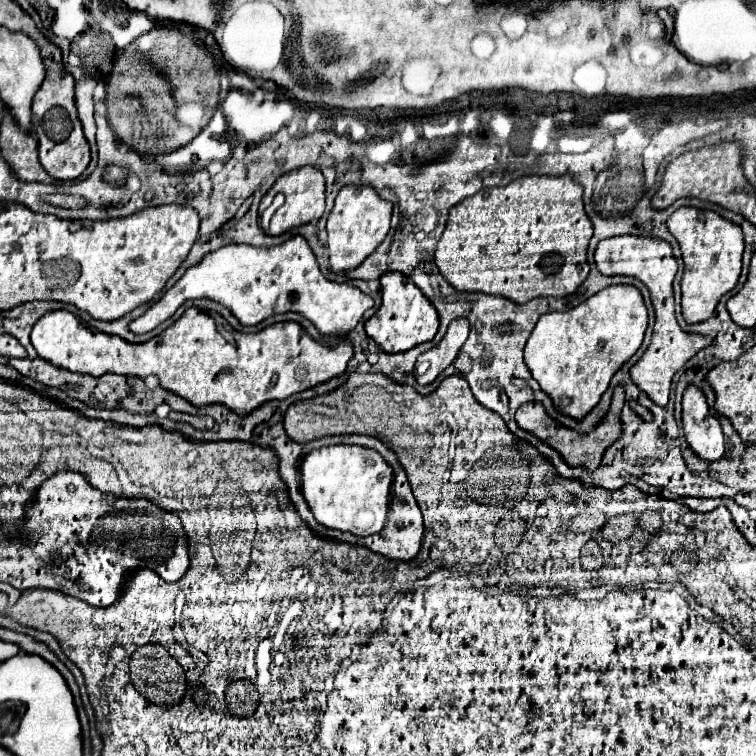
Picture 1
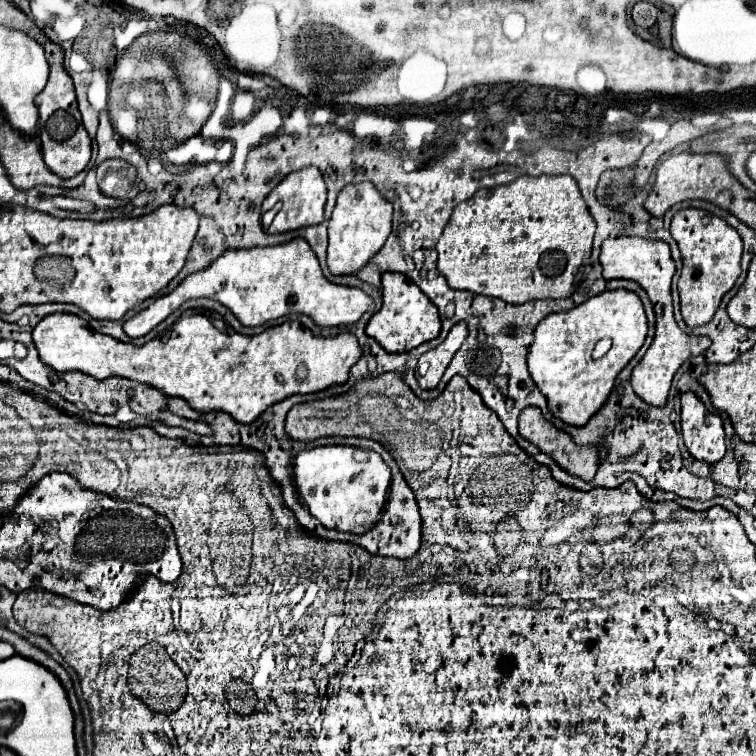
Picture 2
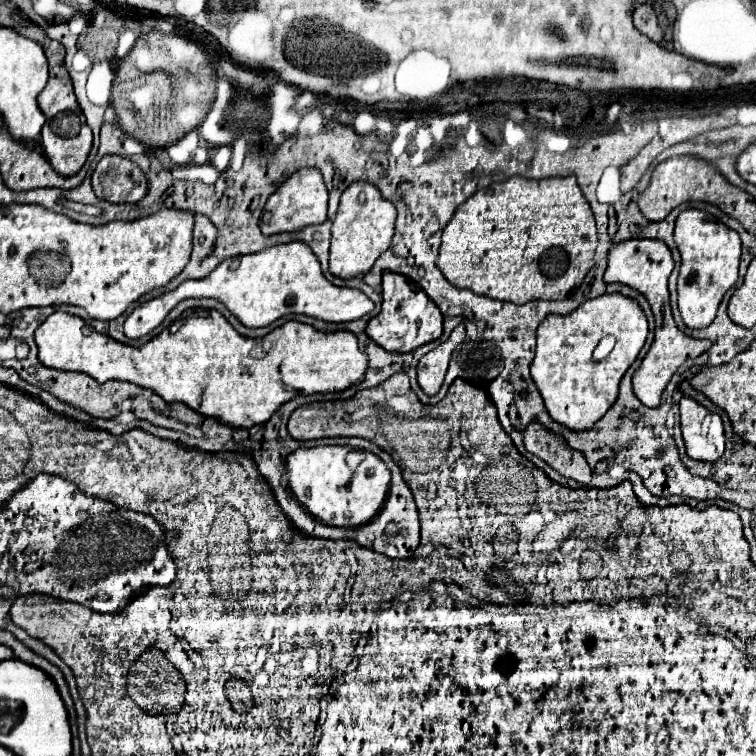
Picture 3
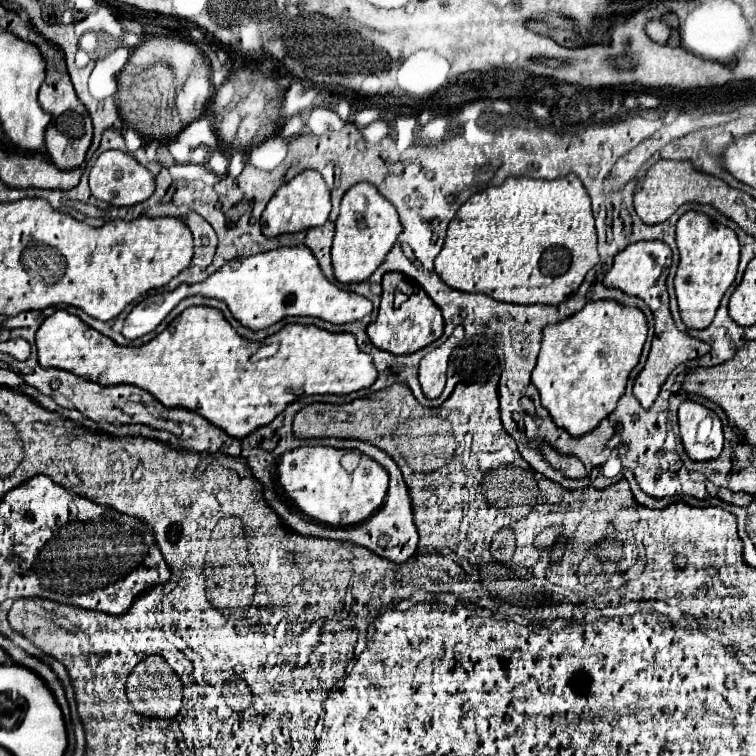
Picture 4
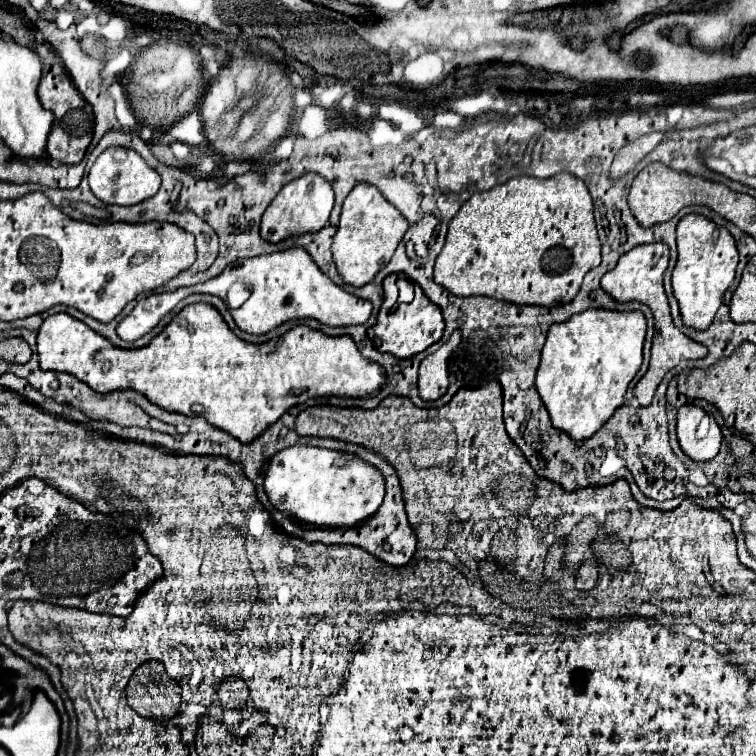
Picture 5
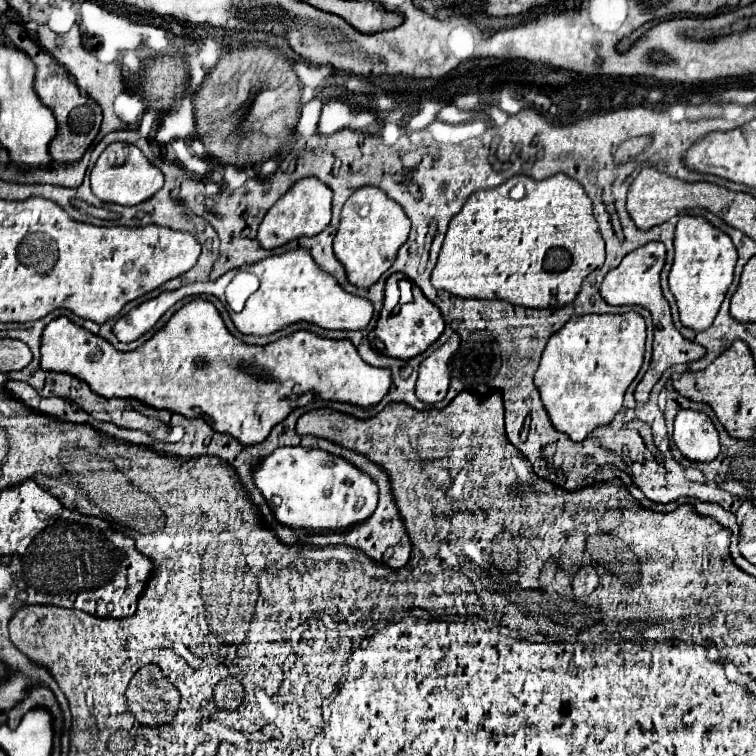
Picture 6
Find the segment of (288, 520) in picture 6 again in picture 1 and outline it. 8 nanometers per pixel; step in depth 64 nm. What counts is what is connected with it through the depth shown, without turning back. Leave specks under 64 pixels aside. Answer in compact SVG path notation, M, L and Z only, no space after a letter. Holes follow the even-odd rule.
M350 444L312 450L300 462L300 476L304 498L322 526L356 536L378 534L384 528L392 510L392 466L376 450Z

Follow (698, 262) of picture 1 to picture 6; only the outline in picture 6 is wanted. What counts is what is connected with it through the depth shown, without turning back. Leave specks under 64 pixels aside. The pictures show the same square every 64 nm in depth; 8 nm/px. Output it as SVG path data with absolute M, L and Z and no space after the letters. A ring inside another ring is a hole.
M680 216L676 224L674 250L676 250L676 256L674 256L670 276L668 276L668 284L676 298L680 320L684 326L696 332L702 332L712 324L726 296L726 290L732 284L738 252L730 236L722 232L720 228L712 226L702 216Z

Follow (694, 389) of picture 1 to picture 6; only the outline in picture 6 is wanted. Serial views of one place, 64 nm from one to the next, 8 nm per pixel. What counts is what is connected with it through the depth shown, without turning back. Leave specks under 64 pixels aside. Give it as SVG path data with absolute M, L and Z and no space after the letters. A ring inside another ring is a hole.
M680 410L674 420L674 444L684 458L712 462L720 452L718 430L704 412Z

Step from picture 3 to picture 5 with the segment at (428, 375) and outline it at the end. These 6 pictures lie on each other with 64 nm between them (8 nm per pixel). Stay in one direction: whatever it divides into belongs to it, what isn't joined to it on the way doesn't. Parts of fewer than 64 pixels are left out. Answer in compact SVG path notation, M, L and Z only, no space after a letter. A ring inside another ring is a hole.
M454 330L452 336L432 354L428 354L420 362L420 378L418 378L418 390L422 400L438 400L448 390L448 358L452 350L460 344L462 332Z

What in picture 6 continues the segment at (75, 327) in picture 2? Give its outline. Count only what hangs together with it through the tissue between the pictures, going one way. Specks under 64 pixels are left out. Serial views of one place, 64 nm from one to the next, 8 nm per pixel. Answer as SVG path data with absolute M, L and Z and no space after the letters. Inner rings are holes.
M200 298L182 306L164 328L160 328L146 344L132 352L120 352L108 340L74 324L66 316L58 316L42 332L40 354L40 366L44 370L72 374L84 380L92 388L92 392L100 396L138 398L152 408L178 414L180 410L186 414L186 410L192 412L192 408L200 408L214 430L234 436L242 446L264 442L268 432L280 420L284 420L284 416L288 416L294 408L306 406L312 400L324 398L352 402L364 408L374 406L384 398L392 382L390 370L366 364L350 340L328 340L308 330L298 330L266 346L244 344L228 332L214 304Z

